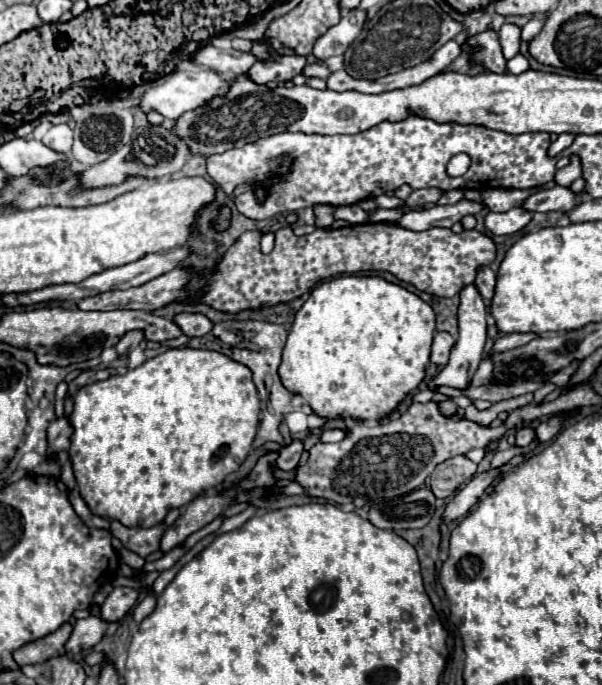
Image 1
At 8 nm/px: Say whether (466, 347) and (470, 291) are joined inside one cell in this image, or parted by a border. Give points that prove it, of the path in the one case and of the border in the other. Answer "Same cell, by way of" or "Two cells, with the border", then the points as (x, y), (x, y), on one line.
Same cell, by way of (463, 318)

